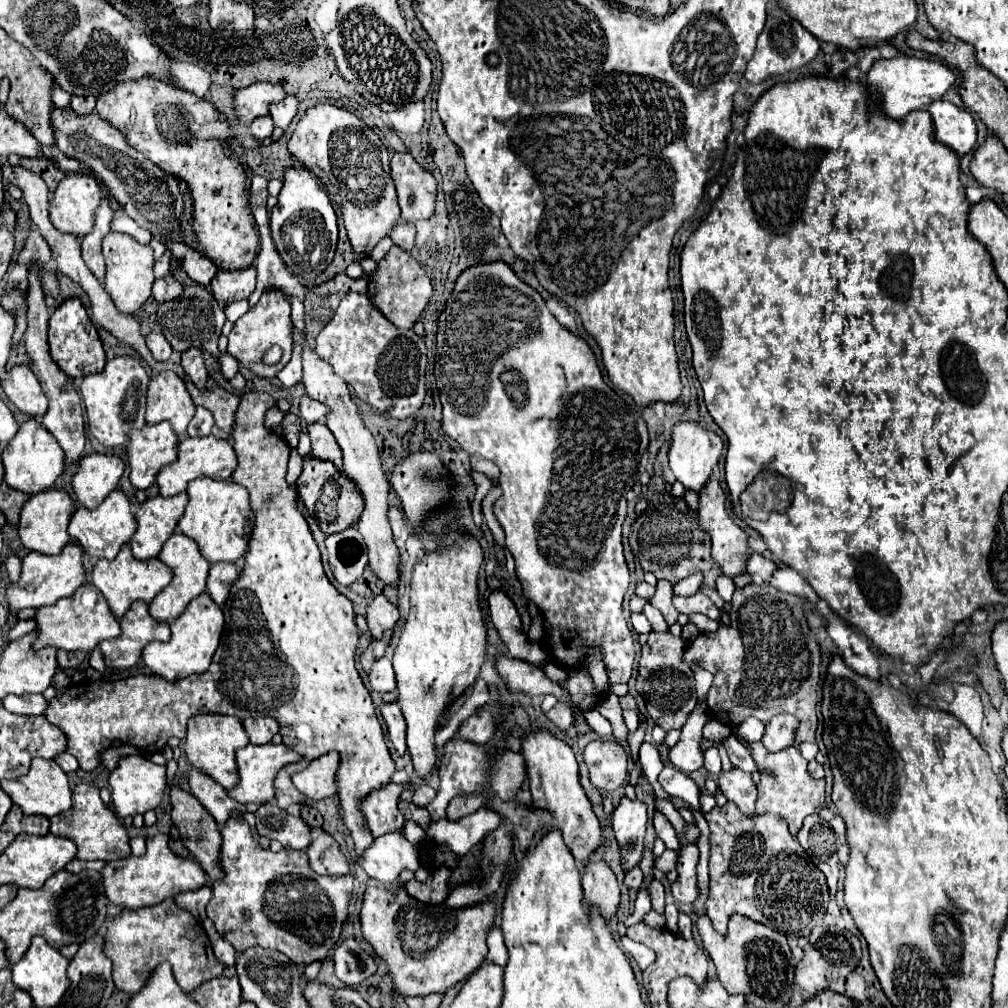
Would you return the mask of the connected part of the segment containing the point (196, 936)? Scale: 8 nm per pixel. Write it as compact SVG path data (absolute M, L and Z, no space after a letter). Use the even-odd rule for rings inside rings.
M173 898L141 910L123 910L117 918L109 920L105 930L105 952L113 960L115 986L129 994L137 994L161 962L171 962L175 980L185 992L193 992L225 970L225 964L213 956L211 942L201 922L189 910L179 908Z

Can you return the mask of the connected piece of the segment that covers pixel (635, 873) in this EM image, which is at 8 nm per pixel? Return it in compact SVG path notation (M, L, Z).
M635 866L633 870L629 870L625 874L625 886L627 888L633 888L633 890L639 890L641 884L643 884L643 872L641 872L639 866Z

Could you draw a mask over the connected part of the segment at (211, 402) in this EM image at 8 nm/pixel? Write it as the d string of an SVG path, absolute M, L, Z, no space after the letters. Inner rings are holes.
M189 382L189 390L191 390L191 398L197 406L209 408L209 412L215 418L215 426L221 432L231 434L233 426L235 426L233 424L235 422L235 412L237 412L237 406L239 406L241 398L237 394L231 394L231 392L223 390L223 388L213 388L213 390L201 392L191 382Z

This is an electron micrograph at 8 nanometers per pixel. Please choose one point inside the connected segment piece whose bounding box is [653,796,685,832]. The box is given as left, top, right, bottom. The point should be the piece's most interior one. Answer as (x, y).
(664, 806)

